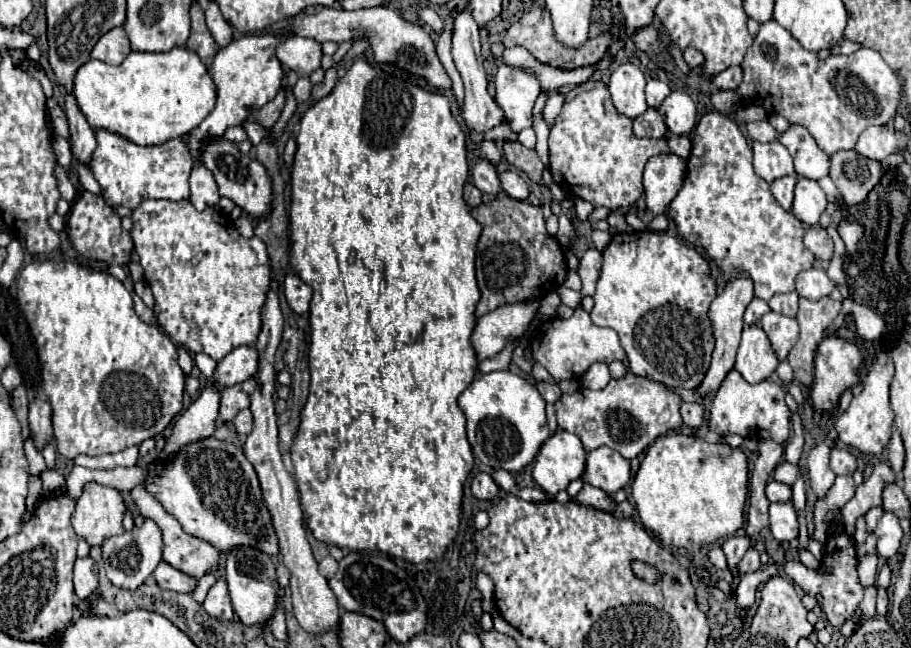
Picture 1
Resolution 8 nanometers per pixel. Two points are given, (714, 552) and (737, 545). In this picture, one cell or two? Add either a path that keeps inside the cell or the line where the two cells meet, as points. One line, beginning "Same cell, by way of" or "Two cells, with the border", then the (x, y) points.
Two cells, with the border (721, 543), (728, 563), (728, 569)

